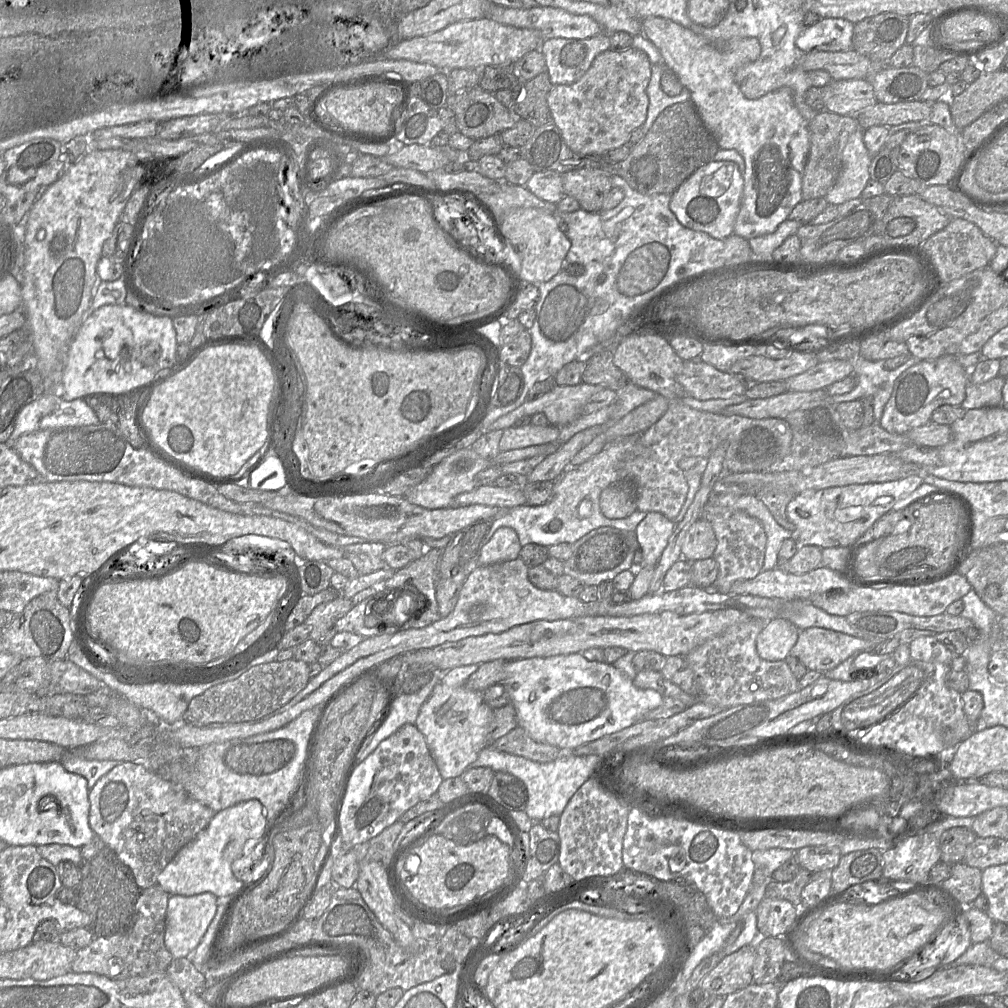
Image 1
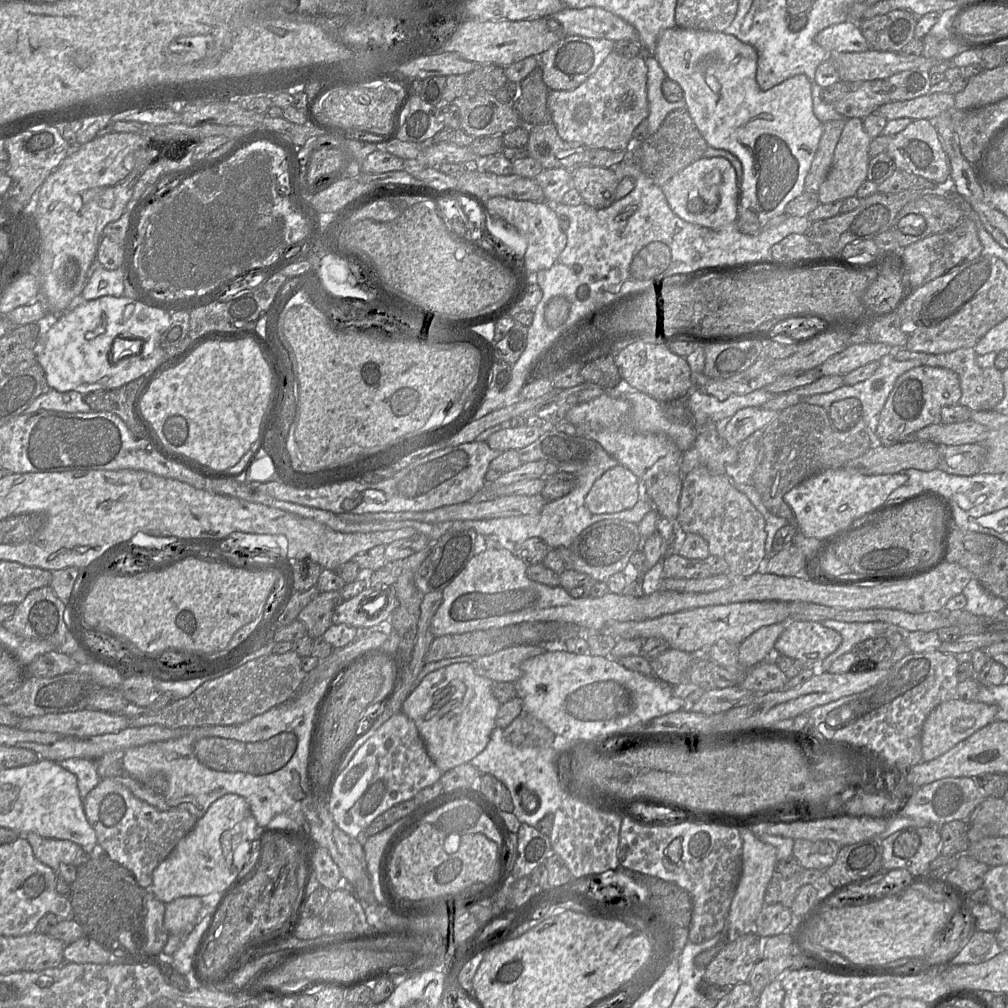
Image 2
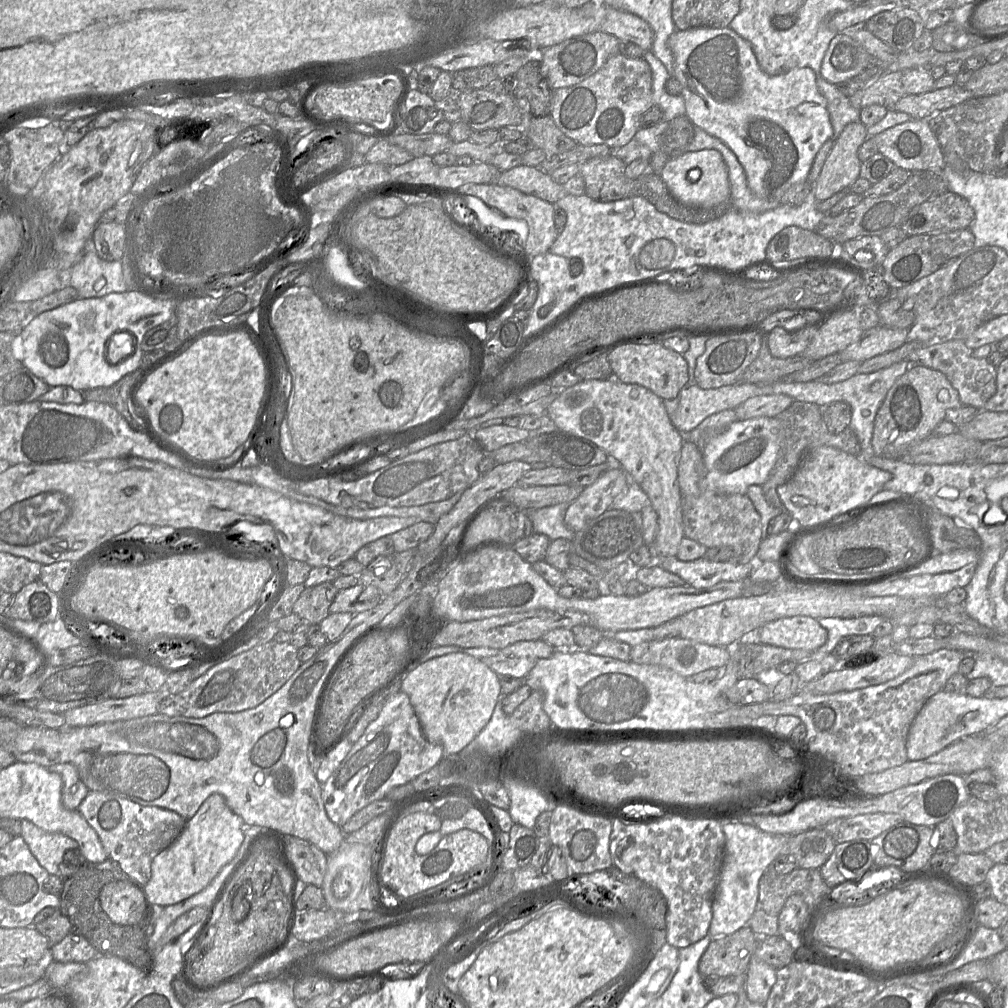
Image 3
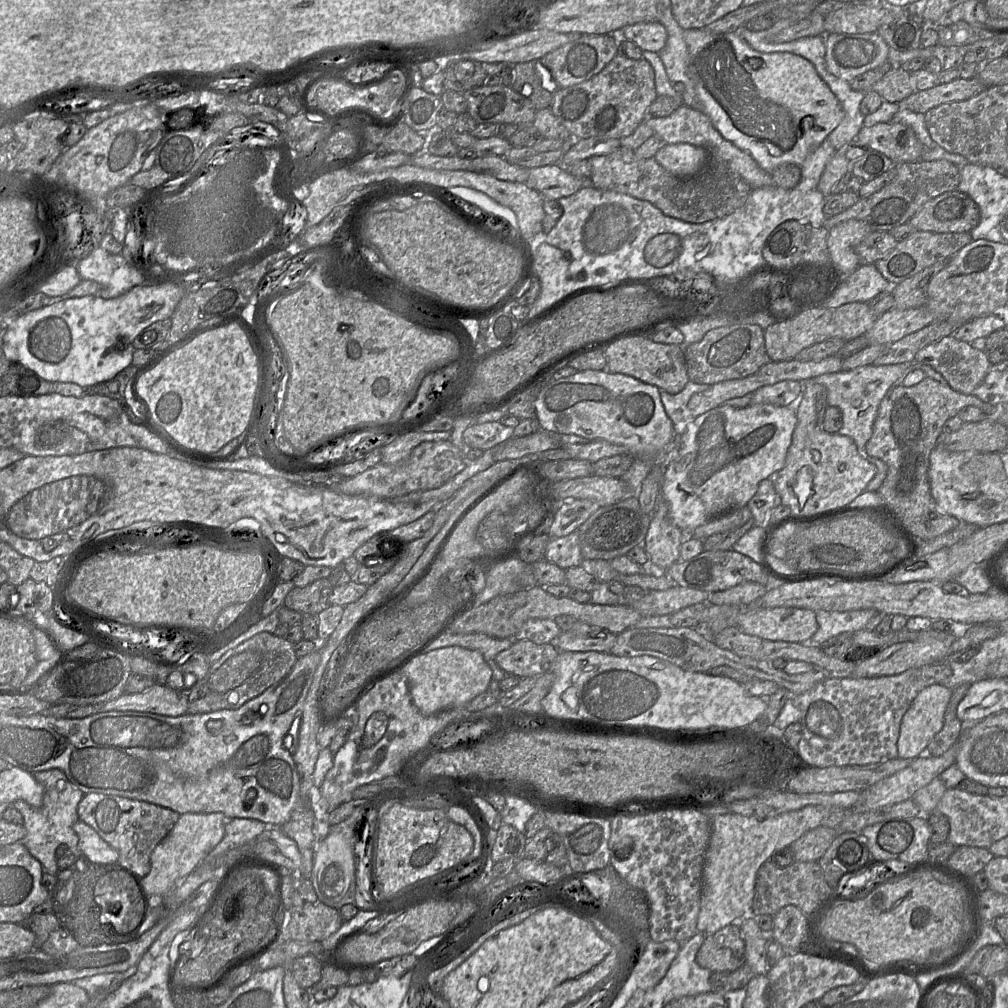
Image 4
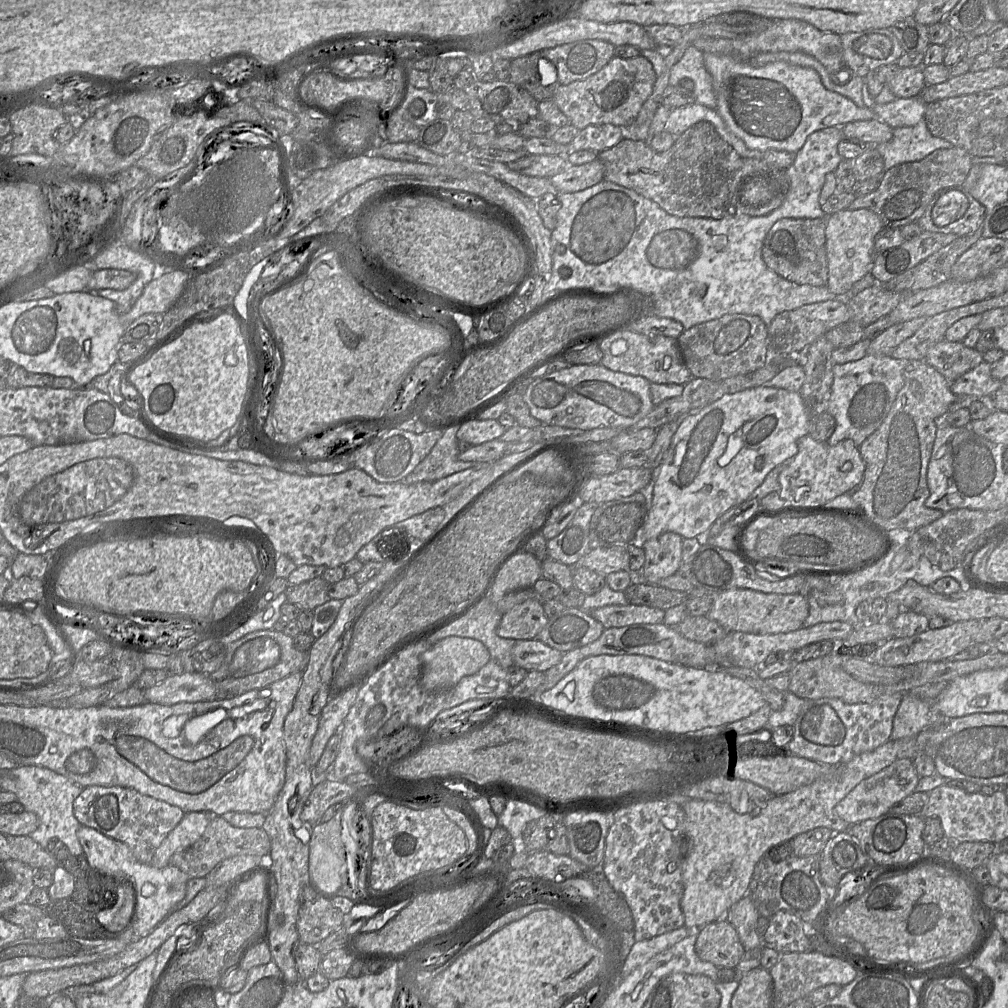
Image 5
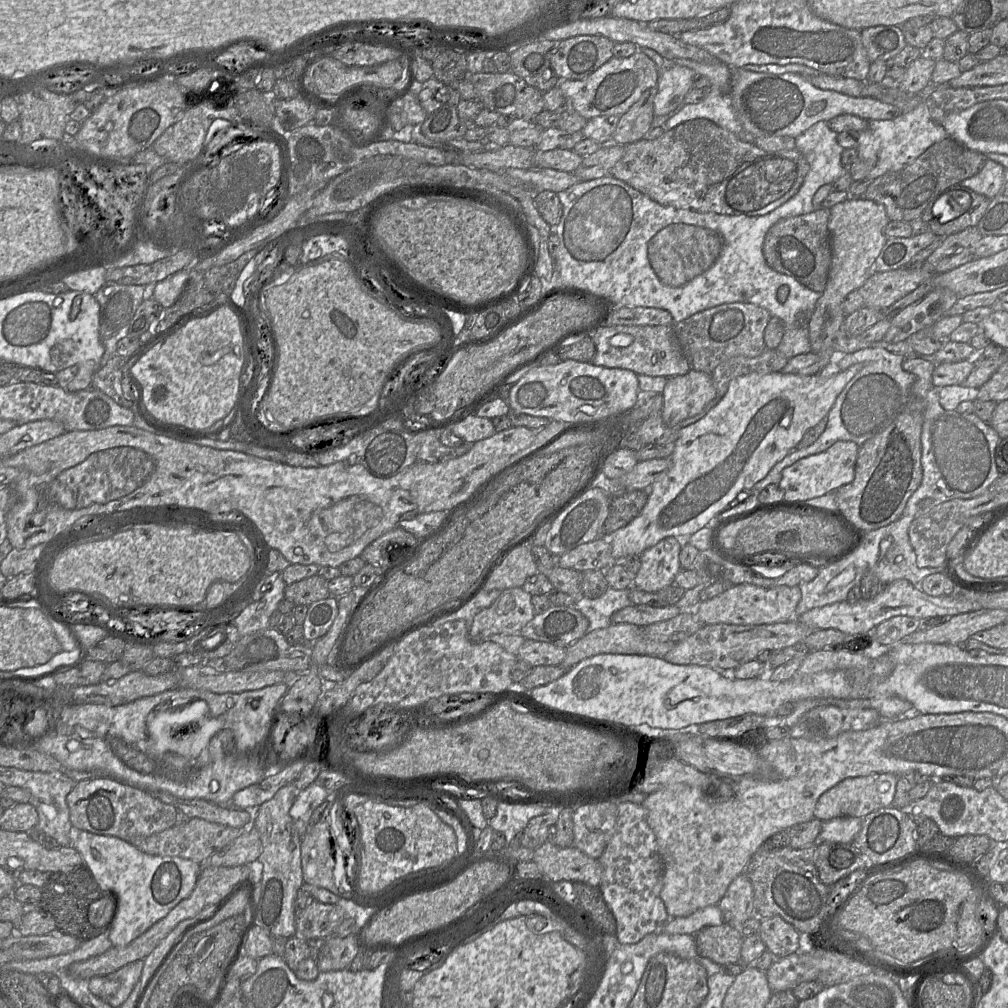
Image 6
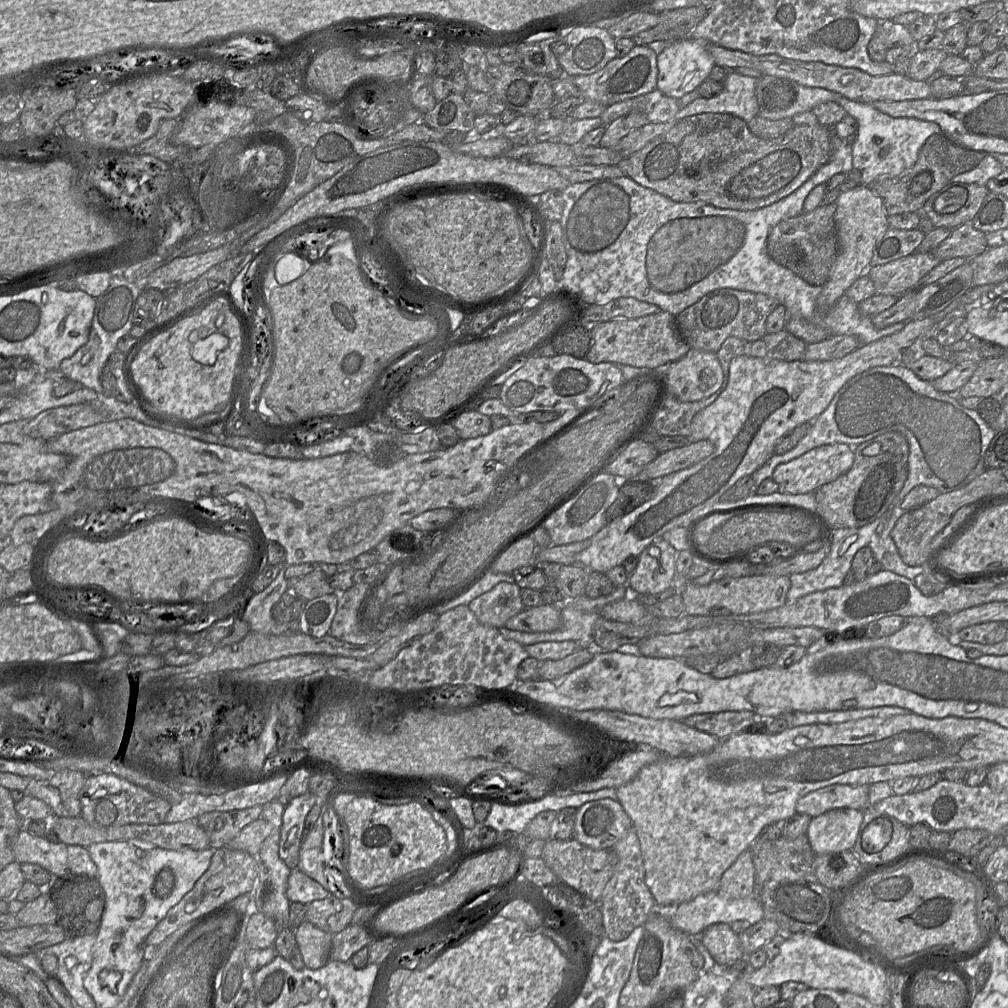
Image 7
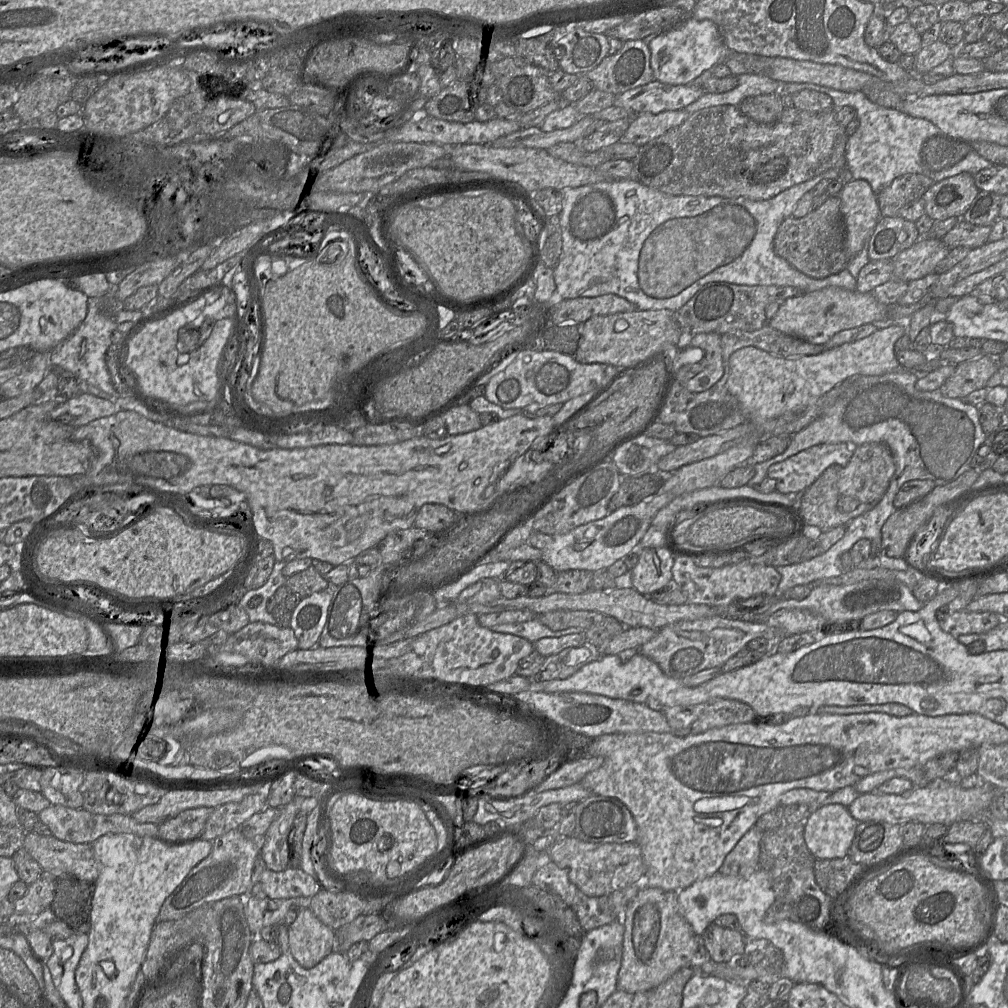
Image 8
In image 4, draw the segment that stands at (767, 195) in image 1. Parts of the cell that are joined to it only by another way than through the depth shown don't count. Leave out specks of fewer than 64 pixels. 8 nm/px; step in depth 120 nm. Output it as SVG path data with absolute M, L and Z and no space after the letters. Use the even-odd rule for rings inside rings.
M704 29L685 30L689 78L694 83L701 110L714 128L740 150L748 153L760 168L772 172L779 165L801 165L840 124L844 117L841 103L802 56L788 53L761 53L735 32L711 33Z

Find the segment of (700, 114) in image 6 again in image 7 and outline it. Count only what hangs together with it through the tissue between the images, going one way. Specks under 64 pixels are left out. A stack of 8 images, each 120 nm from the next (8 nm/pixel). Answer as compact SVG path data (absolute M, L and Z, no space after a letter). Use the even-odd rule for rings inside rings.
M729 71L720 94L710 98L698 97L680 109L674 119L682 120L702 113L729 113L748 123L759 111L755 94L757 81L757 78Z

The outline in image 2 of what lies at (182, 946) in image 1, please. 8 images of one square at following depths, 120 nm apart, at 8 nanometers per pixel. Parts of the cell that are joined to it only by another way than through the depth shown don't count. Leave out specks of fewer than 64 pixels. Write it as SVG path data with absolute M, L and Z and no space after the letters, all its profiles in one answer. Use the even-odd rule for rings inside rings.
M187 896L166 904L164 928L174 936L186 937L200 920L202 899L198 896Z

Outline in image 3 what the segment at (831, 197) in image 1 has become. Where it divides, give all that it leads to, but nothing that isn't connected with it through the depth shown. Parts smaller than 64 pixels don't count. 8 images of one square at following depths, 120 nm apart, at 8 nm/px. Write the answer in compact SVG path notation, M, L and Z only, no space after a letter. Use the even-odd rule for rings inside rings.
M860 121L845 126L835 140L815 182L817 202L850 188L859 178L861 161L857 153L867 137L867 128Z

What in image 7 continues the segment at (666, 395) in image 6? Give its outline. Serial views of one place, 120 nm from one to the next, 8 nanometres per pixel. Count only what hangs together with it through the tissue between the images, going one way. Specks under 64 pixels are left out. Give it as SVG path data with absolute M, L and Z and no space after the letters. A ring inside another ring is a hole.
M693 348L662 370L666 377L664 396L671 393L683 402L708 398L720 389L724 379L717 353Z

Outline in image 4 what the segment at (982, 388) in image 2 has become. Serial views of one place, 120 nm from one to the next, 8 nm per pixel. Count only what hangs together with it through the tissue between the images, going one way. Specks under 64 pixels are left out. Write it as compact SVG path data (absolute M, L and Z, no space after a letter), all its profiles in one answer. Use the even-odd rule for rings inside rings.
M953 335L945 336L919 350L912 363L922 363L932 367L944 377L952 389L962 394L972 394L974 389L984 381L992 365L987 351L978 350Z

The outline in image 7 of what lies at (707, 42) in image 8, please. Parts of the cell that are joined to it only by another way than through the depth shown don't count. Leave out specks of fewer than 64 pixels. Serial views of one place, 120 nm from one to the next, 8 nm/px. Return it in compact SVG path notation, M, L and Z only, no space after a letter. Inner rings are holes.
M690 37L669 42L657 55L657 89L666 96L681 99L704 83L715 62L707 49L708 43Z

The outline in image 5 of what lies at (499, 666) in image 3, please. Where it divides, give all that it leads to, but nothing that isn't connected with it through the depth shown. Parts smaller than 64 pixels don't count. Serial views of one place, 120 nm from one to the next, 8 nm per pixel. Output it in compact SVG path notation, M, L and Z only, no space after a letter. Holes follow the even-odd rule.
M538 639L517 640L512 648L513 664L527 671L545 672L557 665L563 653Z

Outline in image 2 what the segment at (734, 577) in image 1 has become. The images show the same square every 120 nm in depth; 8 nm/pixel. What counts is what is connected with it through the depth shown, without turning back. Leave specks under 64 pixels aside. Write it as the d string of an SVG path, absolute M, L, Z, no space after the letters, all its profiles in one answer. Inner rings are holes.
M698 466L683 476L677 528L702 536L708 543L710 555L719 556L727 562L726 574L745 578L759 570L765 556L765 527L762 514L726 475Z

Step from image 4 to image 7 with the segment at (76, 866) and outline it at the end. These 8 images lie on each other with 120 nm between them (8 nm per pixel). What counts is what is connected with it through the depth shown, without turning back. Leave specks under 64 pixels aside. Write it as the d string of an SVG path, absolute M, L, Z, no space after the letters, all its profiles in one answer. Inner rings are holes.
M53 877L45 890L53 901L56 911L56 923L60 926L67 938L76 938L90 934L97 934L101 925L102 915L105 910L105 892L96 877Z

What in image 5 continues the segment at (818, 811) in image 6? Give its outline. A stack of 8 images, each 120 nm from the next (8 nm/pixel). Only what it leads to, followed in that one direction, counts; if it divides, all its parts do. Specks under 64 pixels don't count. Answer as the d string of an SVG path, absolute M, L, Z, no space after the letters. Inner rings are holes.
M900 759L858 783L836 806L836 814L849 825L880 817L896 803L915 792L919 775L913 760Z

